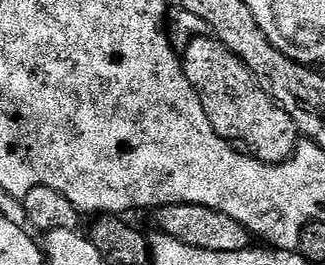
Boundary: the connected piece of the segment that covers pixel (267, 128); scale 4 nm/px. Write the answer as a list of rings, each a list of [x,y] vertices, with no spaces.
[[[208,35],[198,36],[197,39],[189,41],[184,49],[183,63],[187,82],[195,86],[195,94],[199,94],[199,102],[203,102],[207,118],[211,118],[211,126],[222,138],[233,142],[242,140],[246,144],[244,147],[264,164],[282,164],[293,157],[293,151],[299,143],[297,124],[291,118],[291,114],[287,114],[287,110],[283,110],[269,97],[268,91],[262,87],[253,71],[235,54],[231,54],[226,44],[221,44]]]

